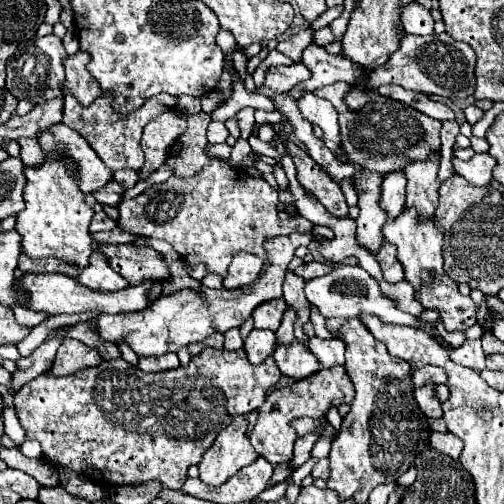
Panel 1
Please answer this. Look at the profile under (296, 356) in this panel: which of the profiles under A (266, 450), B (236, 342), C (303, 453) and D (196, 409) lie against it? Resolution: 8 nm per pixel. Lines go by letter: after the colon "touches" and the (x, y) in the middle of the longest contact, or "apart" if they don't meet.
A: touches (307, 376)
B: apart
C: apart
D: touches (276, 364)

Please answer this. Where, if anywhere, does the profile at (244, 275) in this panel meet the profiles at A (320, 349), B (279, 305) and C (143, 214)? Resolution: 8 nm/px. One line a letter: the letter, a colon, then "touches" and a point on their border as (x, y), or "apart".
A: apart
B: apart
C: touches (243, 252)

